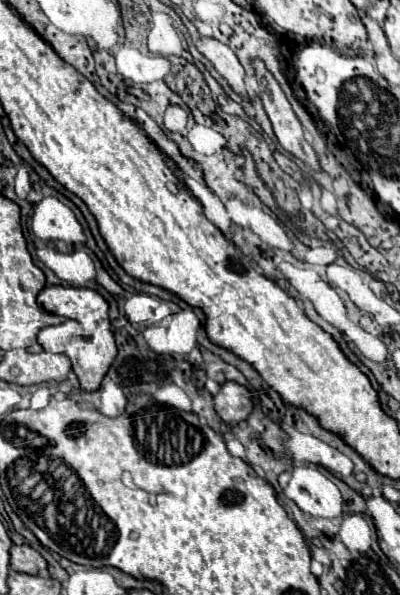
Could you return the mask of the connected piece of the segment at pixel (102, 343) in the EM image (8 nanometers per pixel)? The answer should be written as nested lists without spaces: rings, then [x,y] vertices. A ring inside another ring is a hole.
[[[46,285],[36,301],[48,313],[66,318],[60,325],[44,327],[44,331],[38,335],[38,343],[48,353],[64,353],[72,361],[72,369],[80,381],[80,387],[84,391],[96,391],[116,357],[116,343],[108,321],[108,303],[94,289],[62,285]]]

